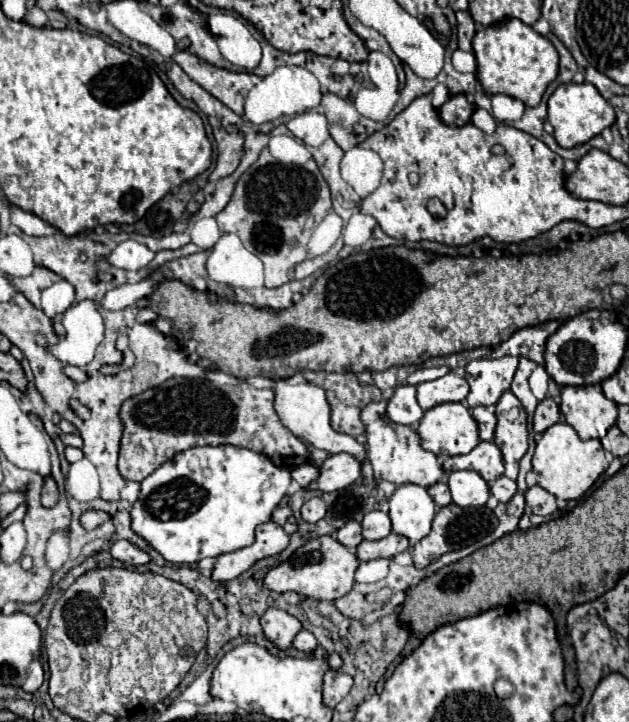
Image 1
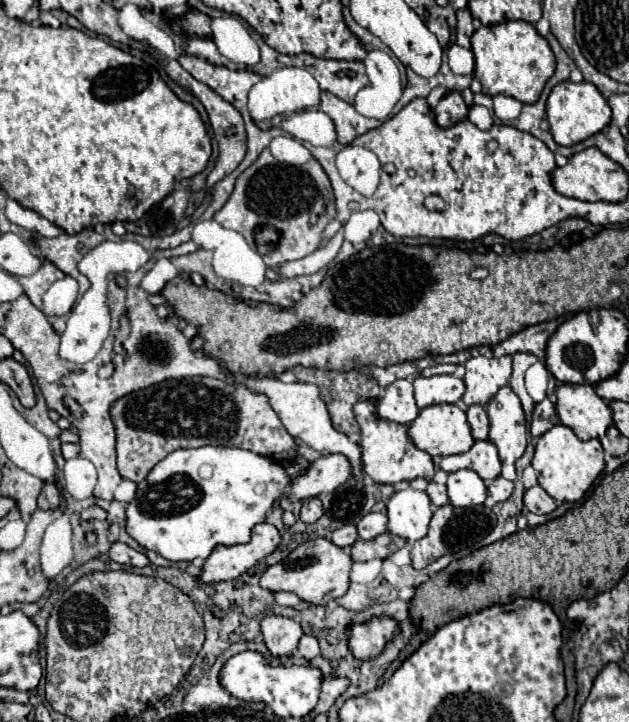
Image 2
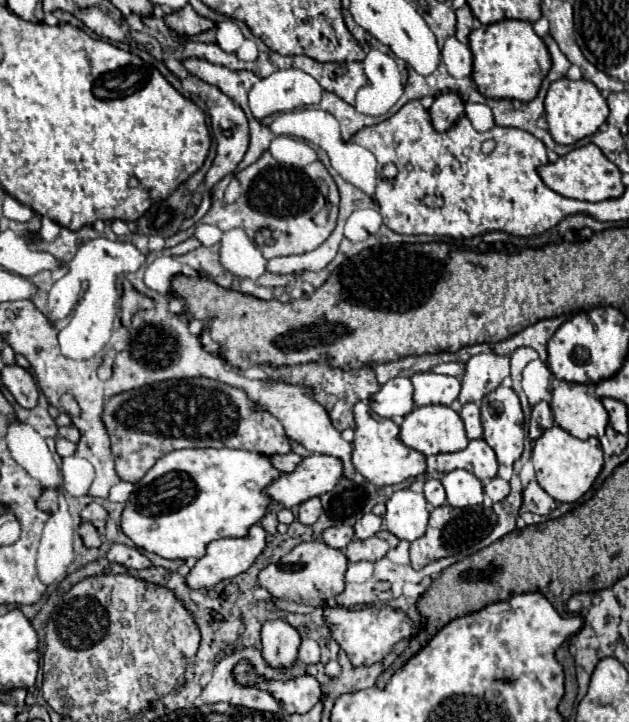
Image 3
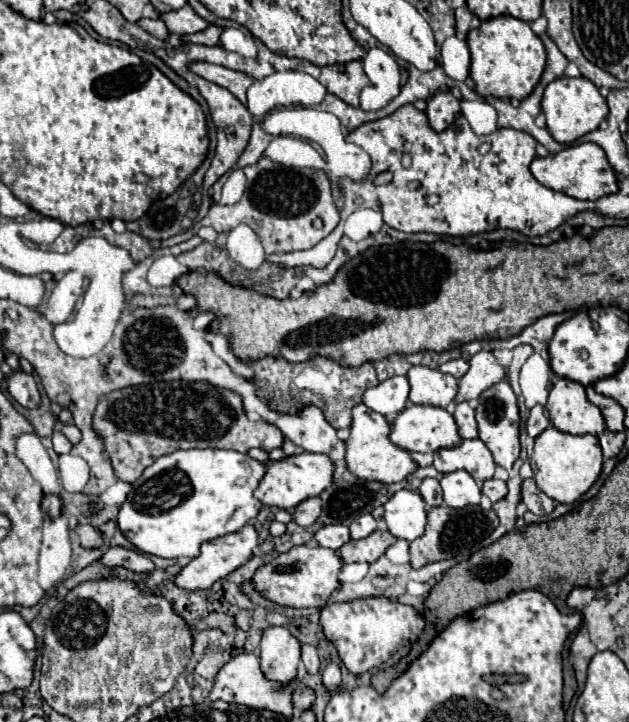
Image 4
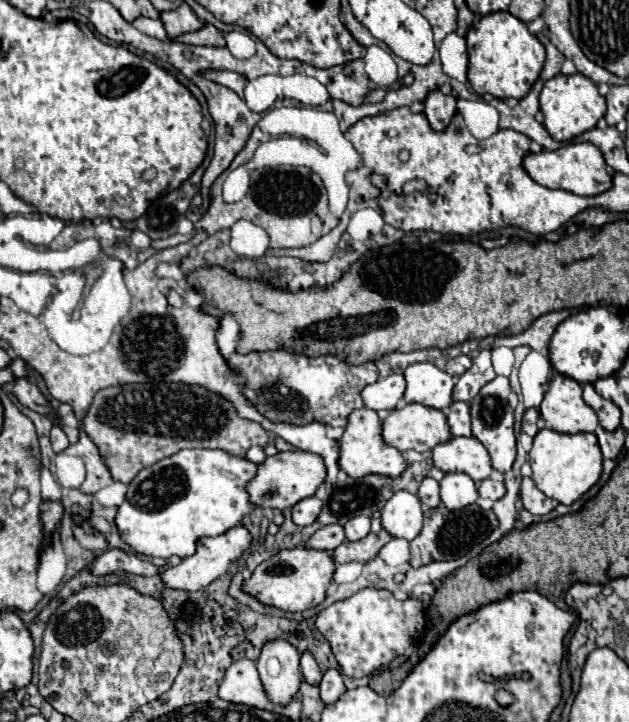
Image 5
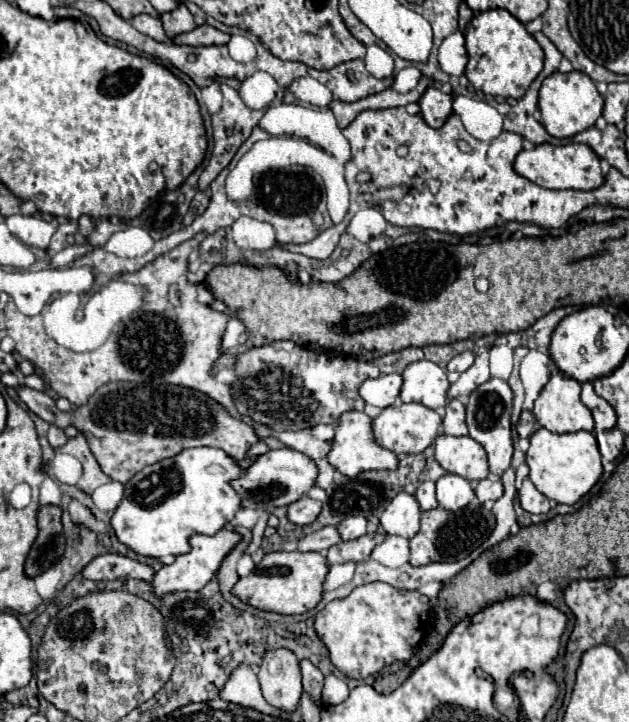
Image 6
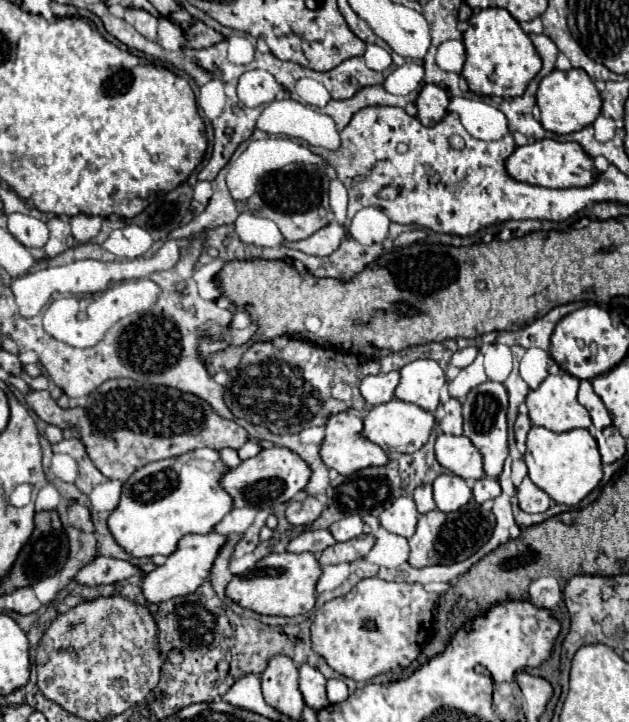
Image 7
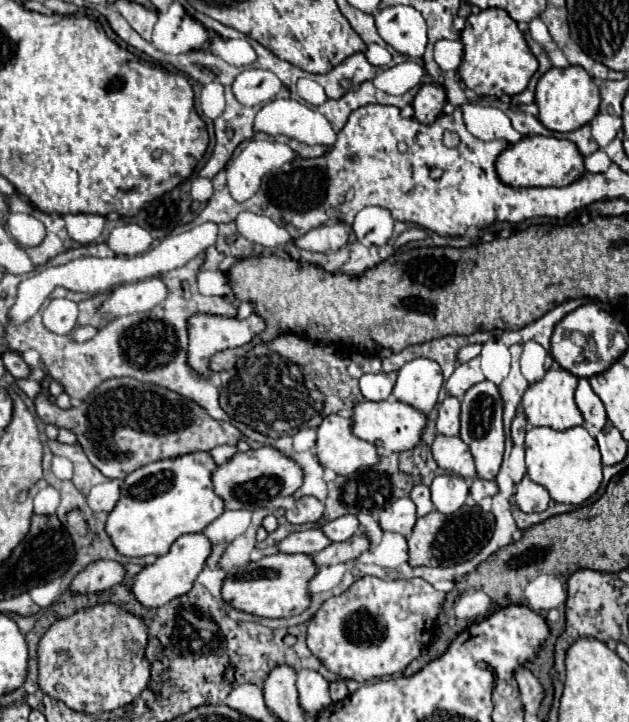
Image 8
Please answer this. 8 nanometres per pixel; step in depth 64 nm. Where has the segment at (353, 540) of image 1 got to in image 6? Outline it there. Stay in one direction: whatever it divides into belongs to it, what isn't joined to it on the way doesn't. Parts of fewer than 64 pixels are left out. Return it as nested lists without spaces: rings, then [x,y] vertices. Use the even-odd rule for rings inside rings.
[[[324,526],[308,536],[304,536],[300,542],[298,542],[298,550],[306,552],[306,550],[314,550],[314,552],[326,552],[328,548],[340,544],[342,538],[340,538],[340,532],[336,526]]]

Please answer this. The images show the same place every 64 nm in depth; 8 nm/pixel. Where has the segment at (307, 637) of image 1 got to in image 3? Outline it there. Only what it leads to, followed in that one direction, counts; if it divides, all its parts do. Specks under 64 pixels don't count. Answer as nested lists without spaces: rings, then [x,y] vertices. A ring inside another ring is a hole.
[[[304,638],[300,644],[300,652],[298,652],[298,660],[304,664],[316,664],[320,660],[320,646],[318,642]]]

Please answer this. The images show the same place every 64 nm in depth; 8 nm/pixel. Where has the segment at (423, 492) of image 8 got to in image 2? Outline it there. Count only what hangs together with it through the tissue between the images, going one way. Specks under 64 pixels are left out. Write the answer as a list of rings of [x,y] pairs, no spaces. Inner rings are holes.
[[[428,482],[428,488],[426,488],[426,494],[430,496],[434,508],[438,506],[444,506],[448,504],[448,492],[446,492],[446,484],[436,484],[436,482]]]

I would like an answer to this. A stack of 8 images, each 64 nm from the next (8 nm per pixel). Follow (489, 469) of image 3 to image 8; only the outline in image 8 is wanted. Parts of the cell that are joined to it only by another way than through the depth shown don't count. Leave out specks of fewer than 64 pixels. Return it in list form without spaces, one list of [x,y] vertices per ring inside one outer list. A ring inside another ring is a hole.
[[[438,434],[432,444],[432,456],[440,468],[454,472],[462,478],[476,478],[476,464],[468,444],[460,436]]]

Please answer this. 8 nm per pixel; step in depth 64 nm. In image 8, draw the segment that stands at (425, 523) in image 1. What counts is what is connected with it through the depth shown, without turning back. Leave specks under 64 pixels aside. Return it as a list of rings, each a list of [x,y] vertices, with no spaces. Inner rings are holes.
[[[398,498],[392,506],[388,506],[380,514],[380,526],[388,532],[398,532],[402,536],[410,536],[416,524],[416,506],[410,498]]]

